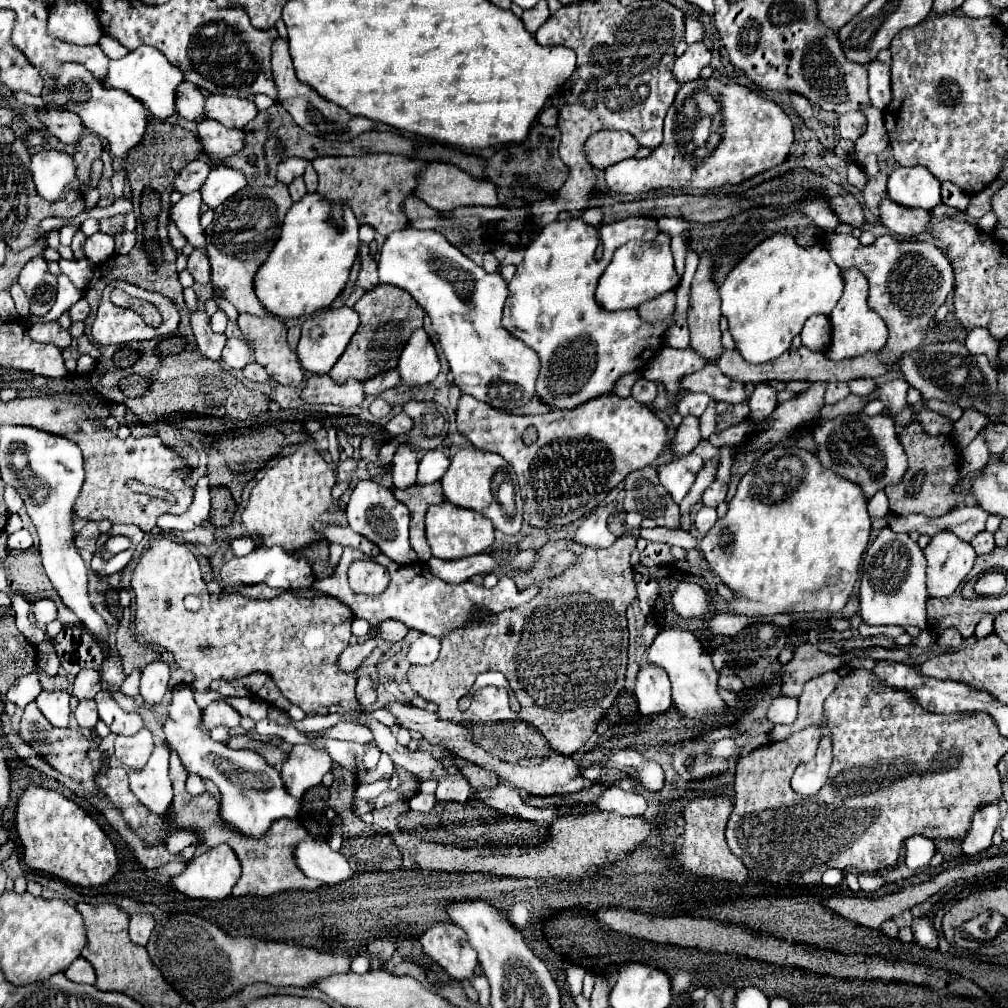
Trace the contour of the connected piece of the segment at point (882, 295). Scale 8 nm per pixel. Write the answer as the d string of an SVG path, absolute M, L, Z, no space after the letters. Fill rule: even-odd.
M827 235L827 249L841 269L859 269L869 281L869 307L885 321L889 339L879 351L883 363L895 363L925 343L935 311L953 289L953 267L933 241L897 241L881 235L873 245L861 245L853 235Z

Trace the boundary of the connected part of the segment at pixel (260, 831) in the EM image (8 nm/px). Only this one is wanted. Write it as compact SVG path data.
M177 685L169 701L169 713L165 721L165 741L173 751L179 753L187 773L195 773L203 779L211 779L221 791L221 817L239 827L253 839L265 837L271 825L279 819L297 819L301 801L285 791L279 771L269 765L257 751L229 749L209 737L203 727L203 711L193 701L189 685Z

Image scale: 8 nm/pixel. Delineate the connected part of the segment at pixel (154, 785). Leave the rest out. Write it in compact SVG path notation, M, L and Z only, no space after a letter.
M160 744L155 747L145 767L129 769L129 785L133 795L153 813L163 815L173 799L171 779L169 779L170 750Z

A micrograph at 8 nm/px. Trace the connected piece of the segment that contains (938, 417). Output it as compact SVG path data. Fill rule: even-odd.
M923 409L921 413L915 415L915 419L923 423L929 435L949 435L953 431L953 421L949 421L949 417L931 409Z

